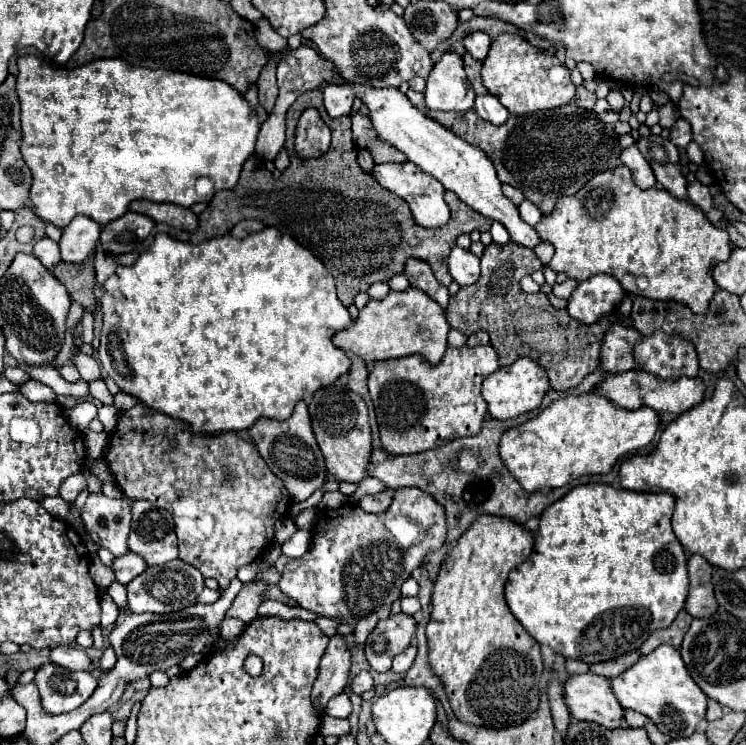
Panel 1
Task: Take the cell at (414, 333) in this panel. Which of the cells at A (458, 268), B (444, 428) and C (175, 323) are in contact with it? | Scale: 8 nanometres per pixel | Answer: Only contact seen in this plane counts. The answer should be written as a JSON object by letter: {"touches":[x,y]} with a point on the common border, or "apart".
{"A":"apart","B":{"touches":[413,354]},"C":{"touches":[337,345]}}

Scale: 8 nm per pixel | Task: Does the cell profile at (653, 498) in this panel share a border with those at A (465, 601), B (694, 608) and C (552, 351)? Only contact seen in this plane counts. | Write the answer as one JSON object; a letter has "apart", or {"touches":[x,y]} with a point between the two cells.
{"A":{"touches":[508,604]},"B":{"touches":[689,583]},"C":"apart"}

